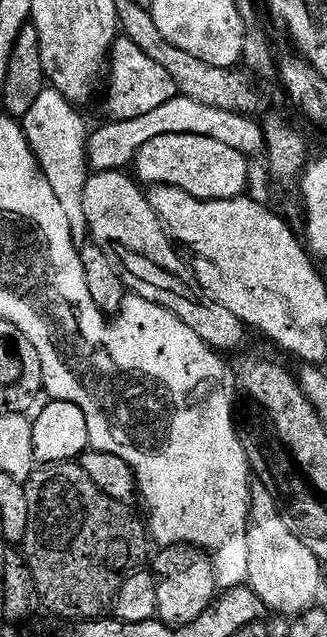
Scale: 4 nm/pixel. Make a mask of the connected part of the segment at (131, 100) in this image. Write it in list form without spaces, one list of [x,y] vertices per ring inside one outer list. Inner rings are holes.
[[[118,37],[113,40],[113,48],[109,51],[107,64],[107,86],[104,88],[105,111],[110,120],[134,119],[144,117],[159,109],[159,105],[171,101],[177,96],[175,81],[160,67],[156,61],[151,61],[135,41]],[[109,87],[109,88],[108,88]]]

